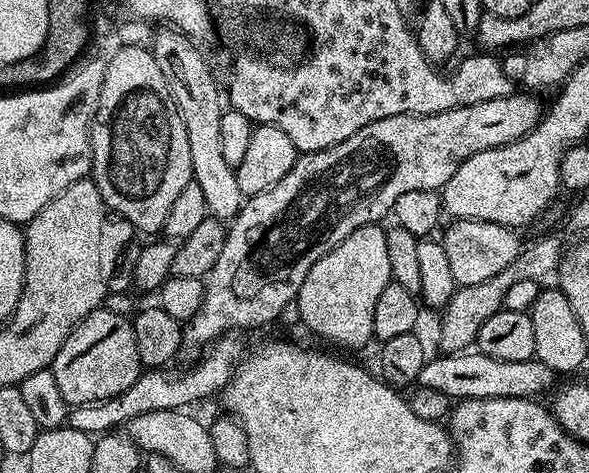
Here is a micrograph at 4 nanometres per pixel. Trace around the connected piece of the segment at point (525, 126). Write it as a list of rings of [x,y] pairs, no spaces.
[[[512,91],[509,96],[502,97],[501,99],[489,99],[485,103],[473,103],[469,107],[457,107],[456,109],[441,111],[440,113],[425,115],[424,117],[393,115],[385,119],[377,119],[373,123],[361,127],[361,131],[357,131],[357,135],[349,135],[349,139],[345,139],[333,147],[322,149],[316,153],[305,153],[296,156],[289,175],[285,175],[285,179],[281,179],[281,183],[269,187],[269,191],[261,191],[257,195],[246,198],[239,209],[239,214],[227,225],[225,247],[221,247],[221,255],[217,258],[217,263],[213,263],[213,271],[207,273],[203,286],[203,302],[197,311],[197,315],[193,315],[191,320],[186,322],[183,330],[184,342],[188,346],[199,345],[198,347],[206,347],[211,342],[216,341],[217,338],[230,334],[232,331],[259,329],[262,325],[267,325],[270,321],[277,320],[290,305],[292,308],[293,302],[299,296],[301,283],[305,283],[305,275],[309,275],[313,263],[317,263],[317,259],[321,259],[321,255],[333,251],[333,247],[337,247],[337,243],[341,243],[341,239],[345,239],[353,231],[357,231],[357,227],[382,222],[384,220],[382,217],[386,213],[388,216],[394,210],[397,199],[401,199],[401,195],[405,195],[409,191],[442,190],[443,185],[449,183],[449,179],[453,179],[453,171],[457,171],[457,167],[461,167],[461,163],[465,163],[465,159],[469,159],[474,153],[508,145],[517,139],[521,139],[529,130],[534,129],[539,124],[541,116],[539,101],[535,97],[538,96],[532,95],[527,91]]]

